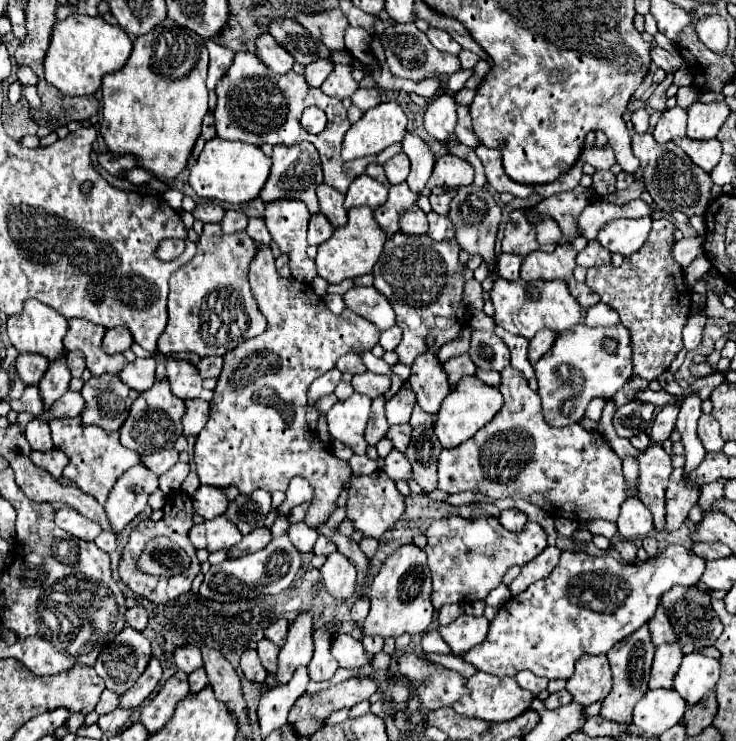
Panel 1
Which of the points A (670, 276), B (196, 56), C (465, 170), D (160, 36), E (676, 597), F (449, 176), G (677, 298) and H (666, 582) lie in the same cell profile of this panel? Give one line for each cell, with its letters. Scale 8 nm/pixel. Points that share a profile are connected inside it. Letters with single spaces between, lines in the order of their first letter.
A G
B D
C F
E
H

